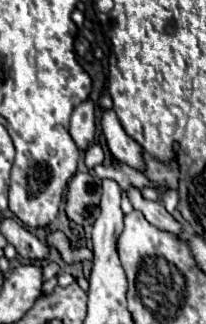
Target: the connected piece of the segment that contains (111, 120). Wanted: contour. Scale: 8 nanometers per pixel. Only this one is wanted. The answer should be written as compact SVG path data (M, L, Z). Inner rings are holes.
M106 109L102 113L102 131L106 137L106 143L114 155L114 159L144 171L144 161L142 161L142 147L122 129L116 113L112 109Z

